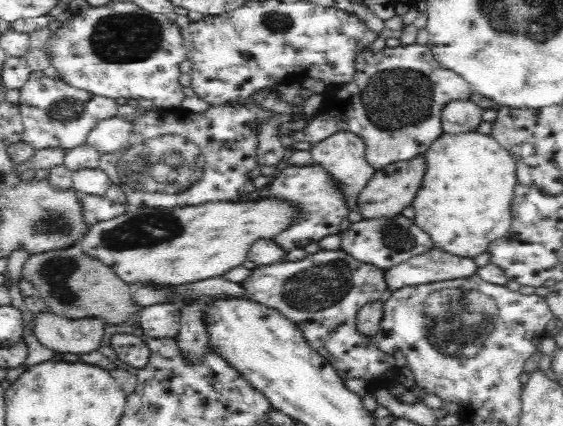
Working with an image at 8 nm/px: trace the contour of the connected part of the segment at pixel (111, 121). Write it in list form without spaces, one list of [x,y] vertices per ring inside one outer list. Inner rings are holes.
[[[115,116],[100,121],[90,131],[86,144],[101,154],[118,154],[129,147],[131,134],[132,124],[123,116]]]

